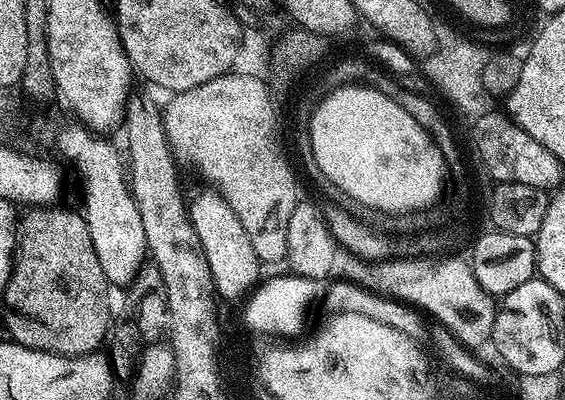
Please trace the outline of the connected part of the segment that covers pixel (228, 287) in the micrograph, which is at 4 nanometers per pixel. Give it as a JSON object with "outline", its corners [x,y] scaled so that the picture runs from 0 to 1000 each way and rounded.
{"outline":[[[368,473],[342,505],[338,498],[333,548],[343,560],[343,580],[350,580],[354,618],[365,640],[365,660],[372,660],[372,690],[382,713],[384,738],[391,748],[430,748],[462,703],[464,658],[450,630],[450,610],[442,610],[442,590],[435,590],[435,570],[428,570],[428,550],[421,550],[396,488],[381,473]]]}

